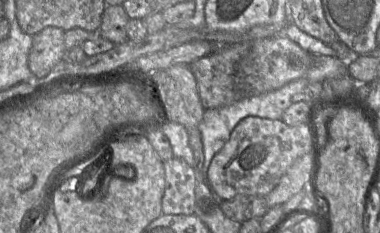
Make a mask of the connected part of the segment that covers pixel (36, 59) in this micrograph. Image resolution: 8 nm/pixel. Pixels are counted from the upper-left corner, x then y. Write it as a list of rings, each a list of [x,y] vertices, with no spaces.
[[[48,26],[33,35],[28,67],[36,77],[46,76],[66,57],[64,35],[63,29],[54,26]]]

